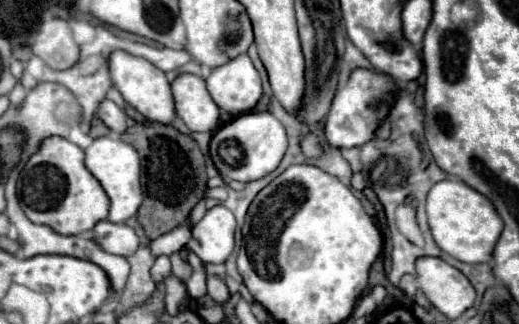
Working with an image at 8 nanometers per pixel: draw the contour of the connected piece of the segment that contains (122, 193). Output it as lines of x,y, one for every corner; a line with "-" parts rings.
99,137
95,139
87,149
85,149
85,167
91,171
91,175
101,183
103,191
107,193
111,207
109,207
109,221
111,223
125,223
129,217
133,217
141,205
143,199
143,191
141,191
141,183
139,183
139,157
137,151
127,145
121,139
113,139
113,137

